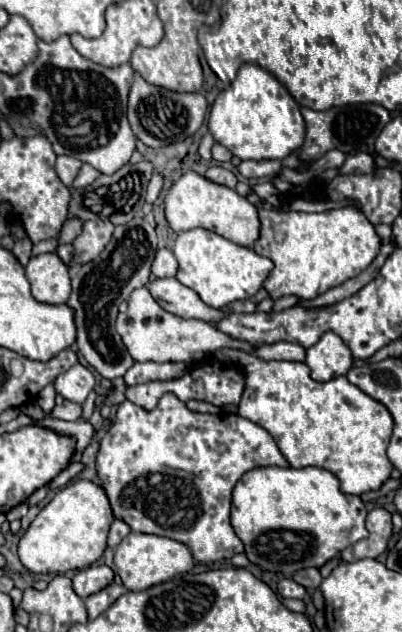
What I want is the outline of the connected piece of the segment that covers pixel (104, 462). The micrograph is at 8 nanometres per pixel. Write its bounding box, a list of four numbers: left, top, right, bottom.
[97,393,289,563]

